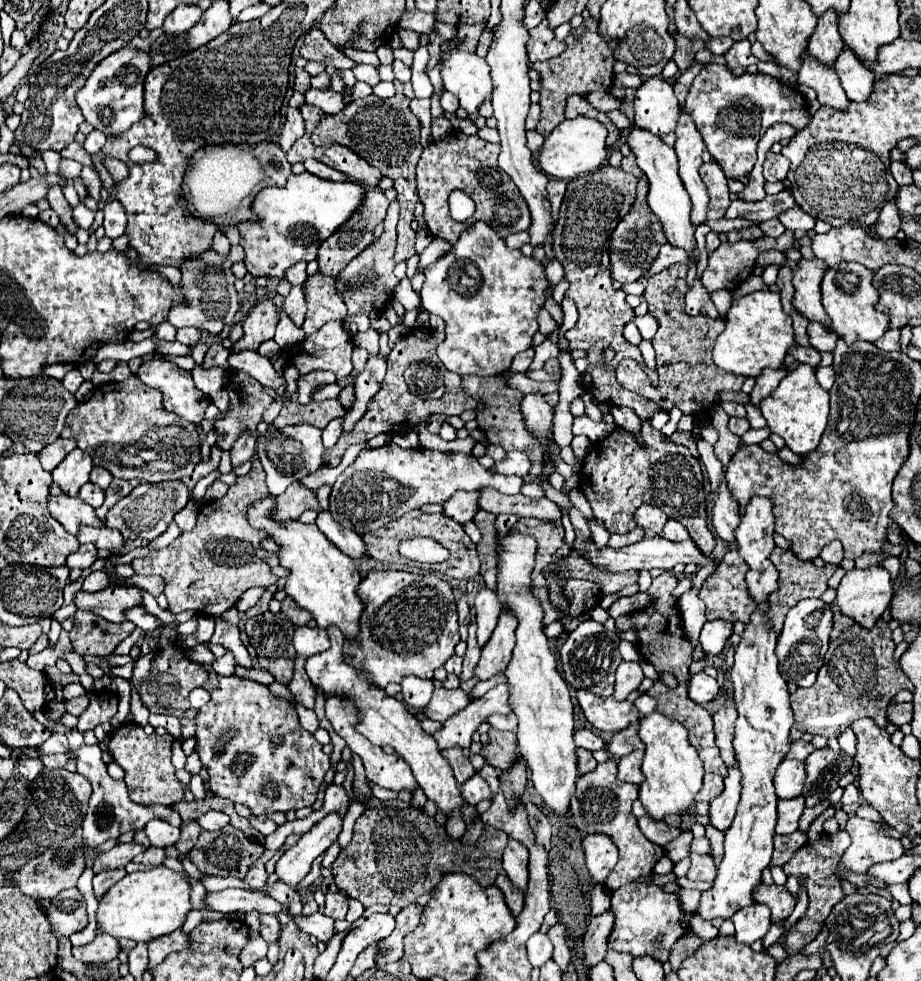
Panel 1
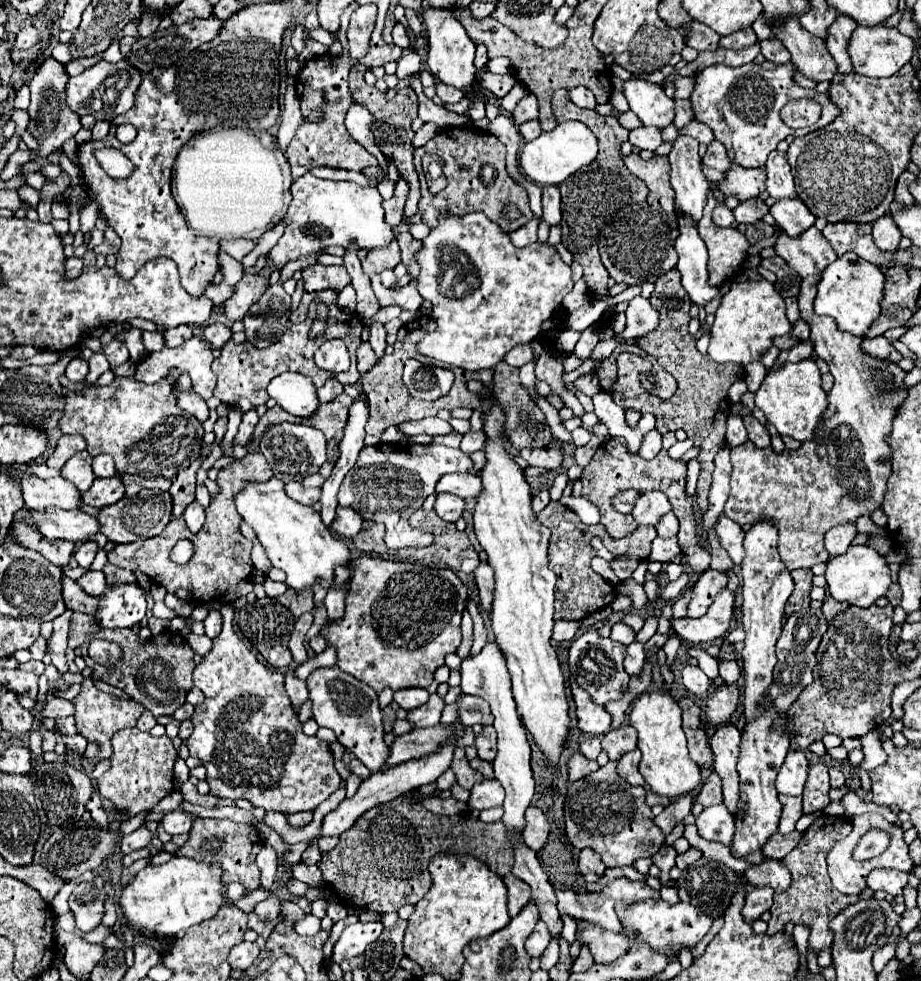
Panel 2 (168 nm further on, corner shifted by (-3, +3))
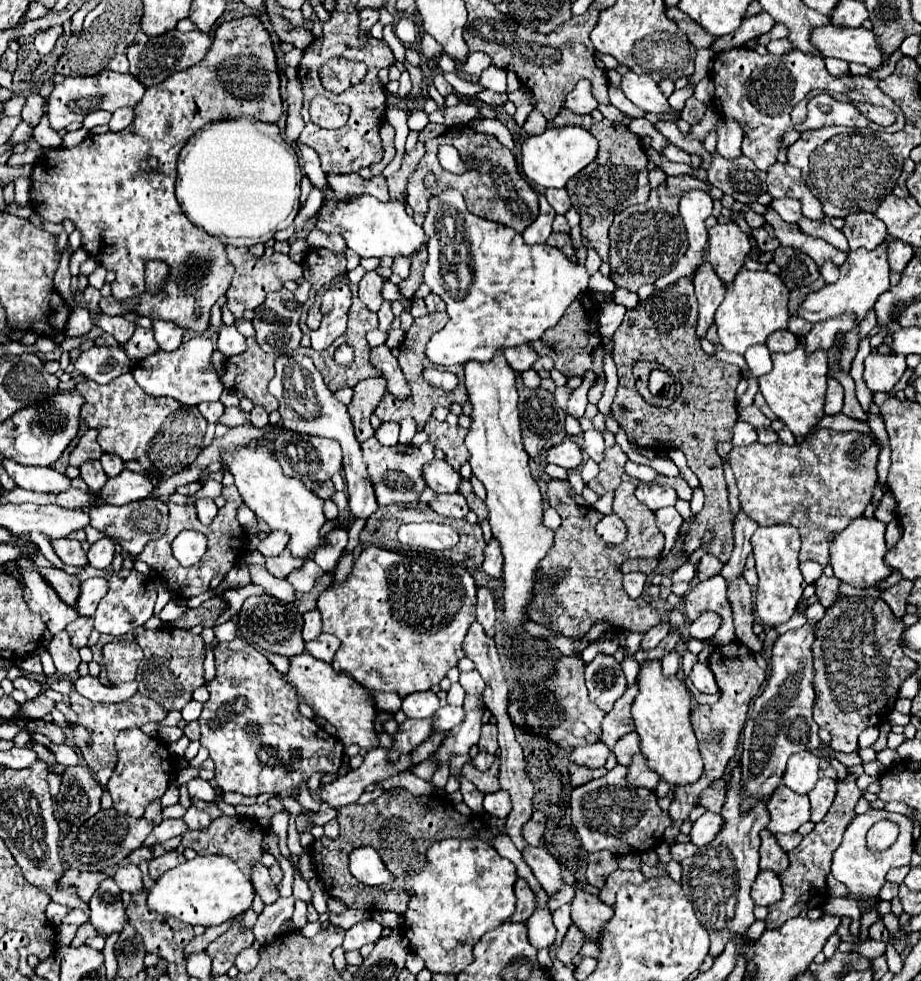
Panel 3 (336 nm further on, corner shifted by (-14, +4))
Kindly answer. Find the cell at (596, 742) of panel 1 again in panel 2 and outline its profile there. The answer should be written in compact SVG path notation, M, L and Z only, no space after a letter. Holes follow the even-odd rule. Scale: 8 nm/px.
M590 737L590 739L580 743L580 753L586 755L586 759L596 759L600 755L600 751L602 751L602 747L600 747L598 737Z

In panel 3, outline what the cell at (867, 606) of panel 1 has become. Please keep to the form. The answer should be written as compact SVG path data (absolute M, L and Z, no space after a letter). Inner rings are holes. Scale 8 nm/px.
M855 518L843 532L839 532L831 544L831 568L835 576L855 588L871 588L891 576L891 566L885 562L885 524L879 520Z

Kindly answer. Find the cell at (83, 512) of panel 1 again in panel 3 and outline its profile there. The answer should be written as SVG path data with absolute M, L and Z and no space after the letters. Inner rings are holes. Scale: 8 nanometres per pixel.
M3 460L7 474L17 482L19 488L39 494L61 494L71 488L71 478L47 468L47 466L23 466L11 460Z

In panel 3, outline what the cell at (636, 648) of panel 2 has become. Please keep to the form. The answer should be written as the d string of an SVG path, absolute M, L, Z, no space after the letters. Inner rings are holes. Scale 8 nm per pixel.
M661 622L659 626L653 626L645 636L643 636L643 640L641 640L641 650L651 650L651 648L655 648L667 634L669 634L669 624L667 622Z

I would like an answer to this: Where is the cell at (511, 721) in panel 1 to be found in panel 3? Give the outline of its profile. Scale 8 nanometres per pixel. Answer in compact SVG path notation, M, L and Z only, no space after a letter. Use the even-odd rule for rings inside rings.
M445 704L445 706L441 706L439 710L437 710L437 720L435 720L435 726L433 726L433 732L441 732L441 730L451 730L453 726L457 726L459 722L463 722L463 718L465 718L465 710L463 710L463 706L449 706L449 704Z

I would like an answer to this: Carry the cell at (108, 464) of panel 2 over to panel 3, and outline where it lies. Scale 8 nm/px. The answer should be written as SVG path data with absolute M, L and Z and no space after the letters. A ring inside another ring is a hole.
M103 454L101 464L103 464L103 470L107 472L107 476L115 476L125 468L123 460L117 454Z

